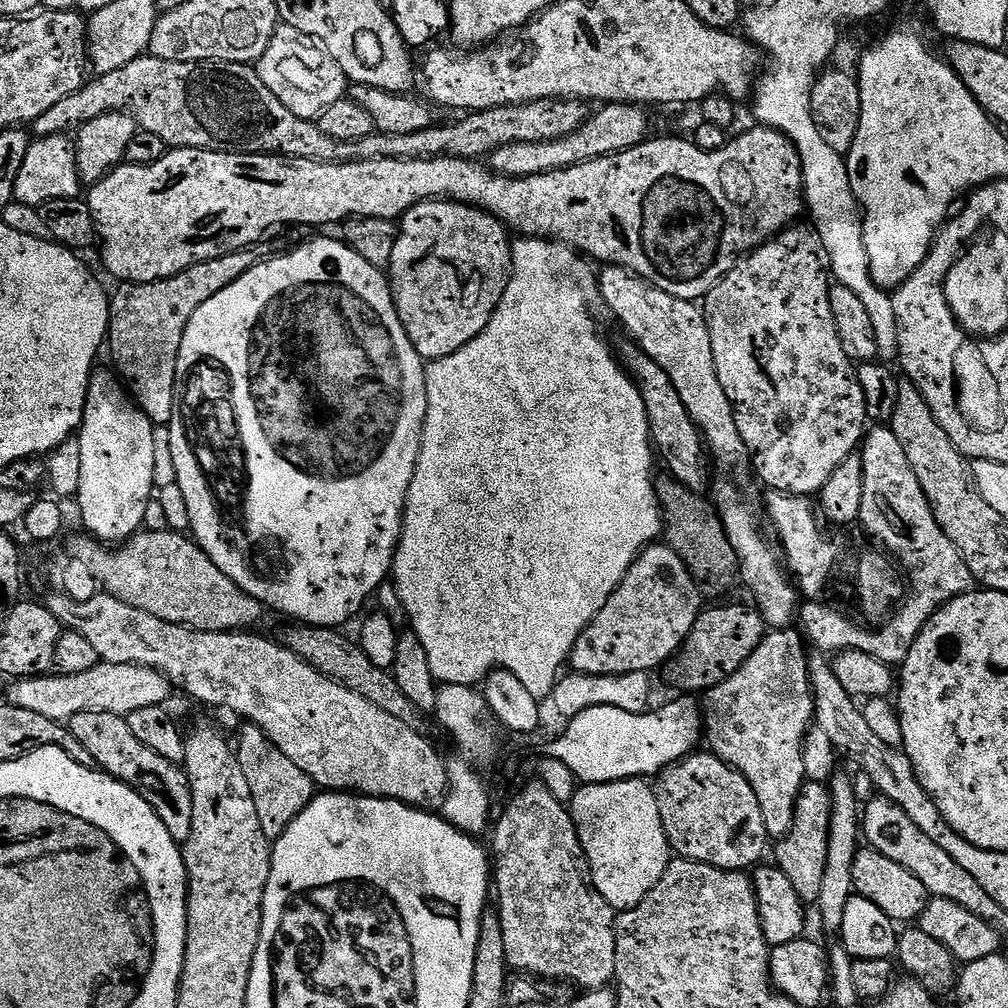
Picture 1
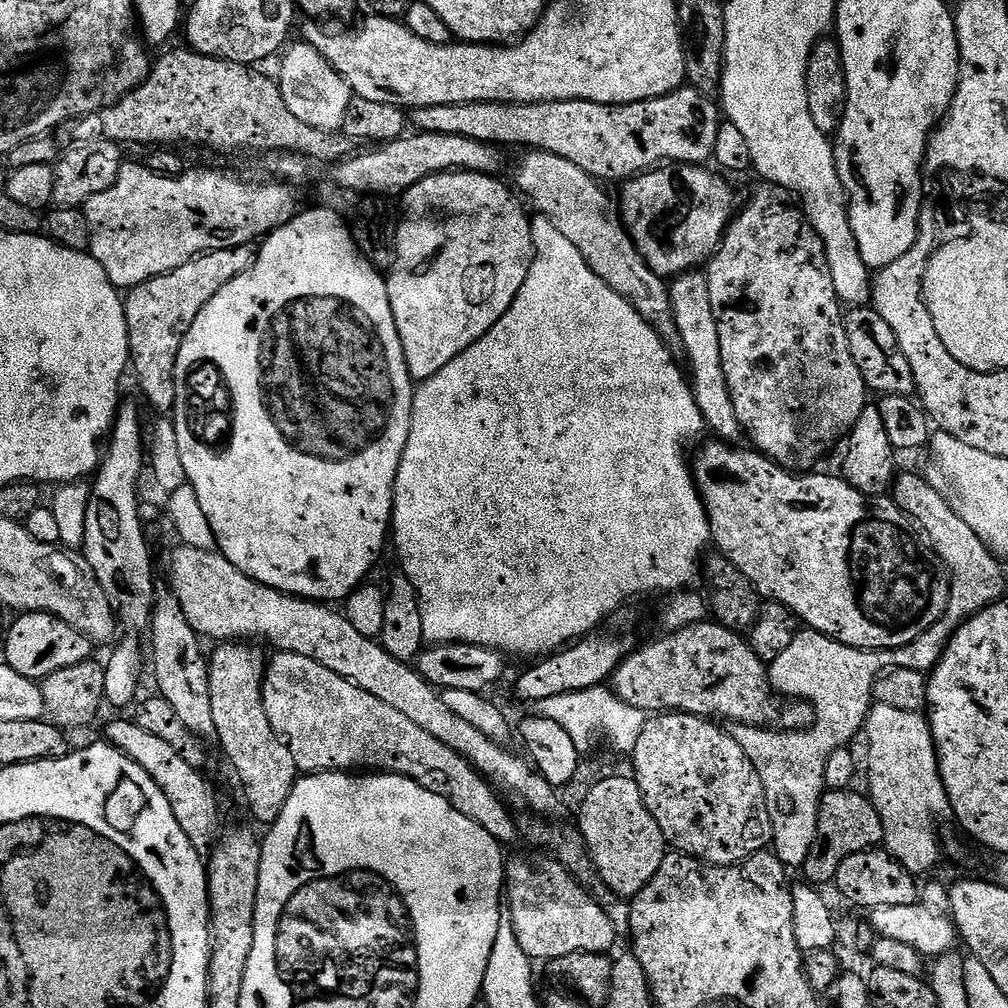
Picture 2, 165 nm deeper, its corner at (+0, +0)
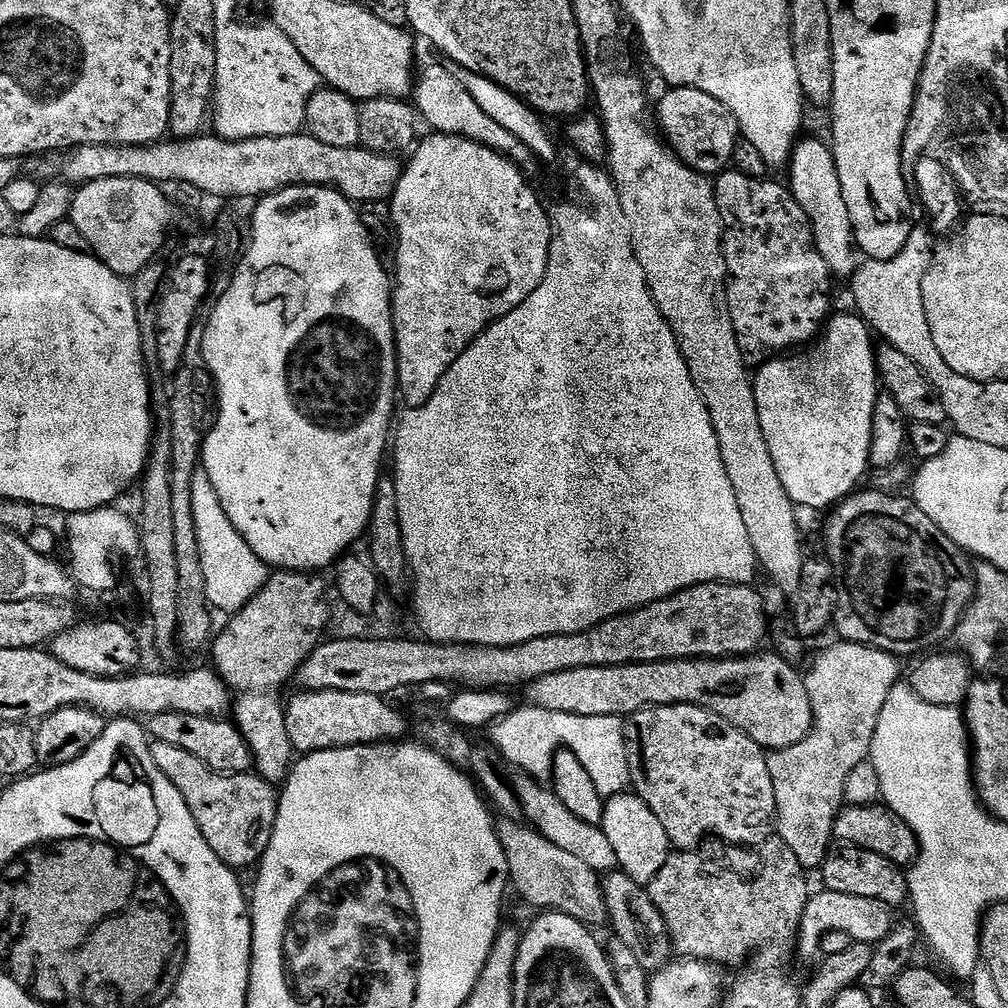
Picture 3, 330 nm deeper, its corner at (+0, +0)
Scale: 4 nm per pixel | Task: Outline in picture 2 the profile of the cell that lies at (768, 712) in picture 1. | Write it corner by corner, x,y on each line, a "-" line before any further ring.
901,471
894,480
890,495
918,536
920,531
919,539
926,548
928,543
927,551
944,565
950,577
950,594
942,618
938,618
926,634
914,638
914,642
901,648
883,650
851,648
821,632
797,631
794,642
790,642
790,646
786,646
786,650
768,664
768,681
772,683
773,693
812,705
816,712
812,727
802,732
755,728
752,724
732,724
730,728
734,742
742,746
746,758
754,762
758,778
762,778
772,823
770,844
789,870
803,869
806,854
810,854
810,846
814,846
820,800
826,791
826,762
834,750
849,747
853,743
851,740
861,735
874,703
872,691
878,677
893,668
913,668
925,674
931,673
956,631
971,616
1006,596
1004,568
1000,565
1003,563
982,542
982,538
978,538
978,534
962,522
959,514
948,505
948,499
934,490
923,475

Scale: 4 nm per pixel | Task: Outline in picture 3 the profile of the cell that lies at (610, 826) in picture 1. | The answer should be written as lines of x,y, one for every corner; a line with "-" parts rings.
628,795
609,796
604,800
602,827
610,846
614,848
619,871
636,884
647,886
652,883
658,870
666,866
670,855
670,841
666,832
662,830
662,824
658,822
658,818
654,818
644,799
639,795

